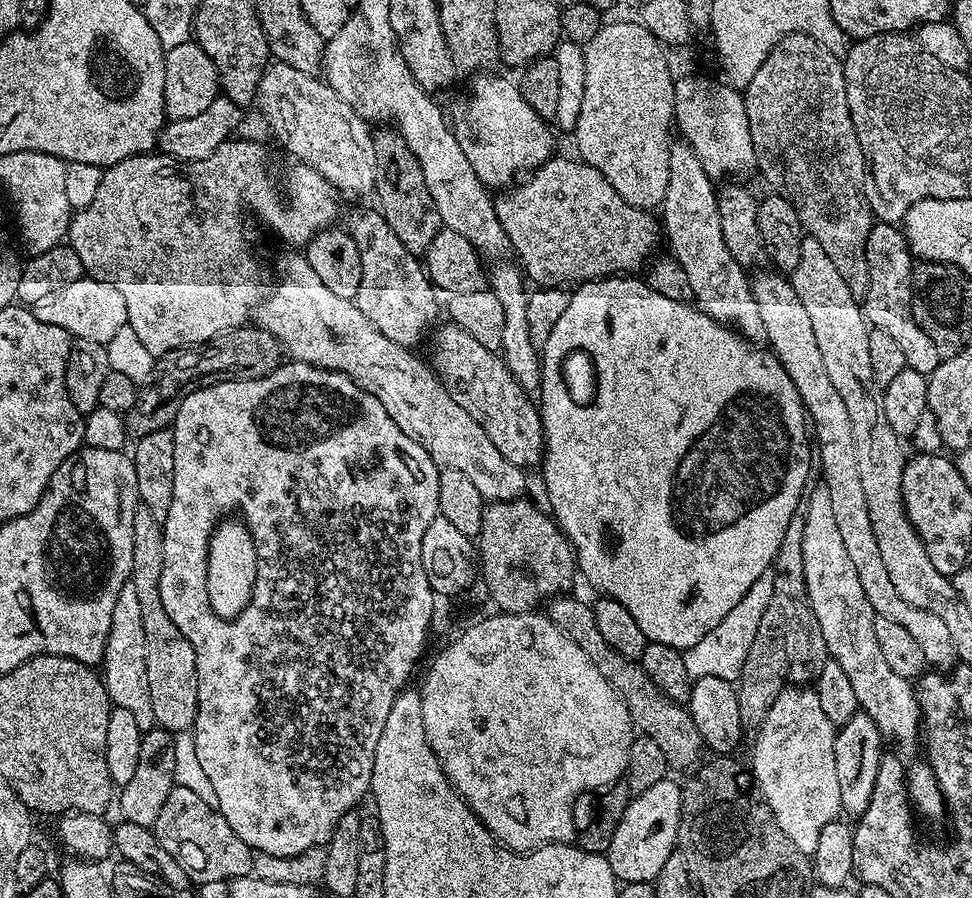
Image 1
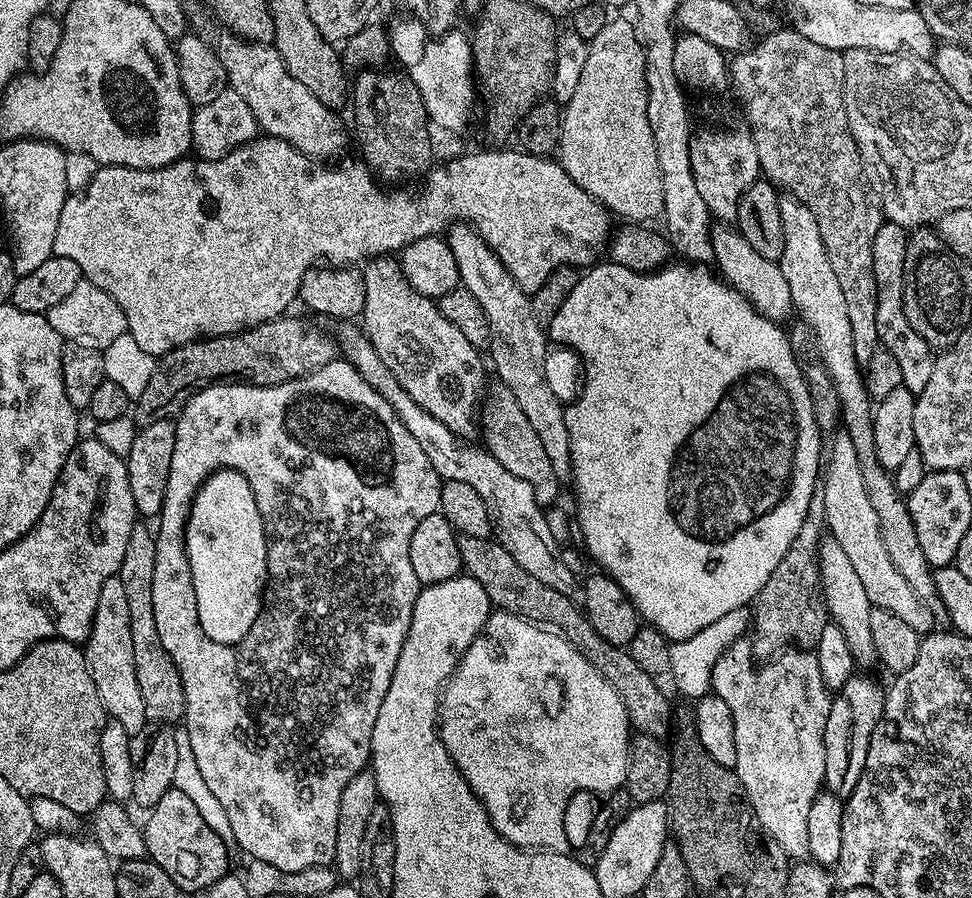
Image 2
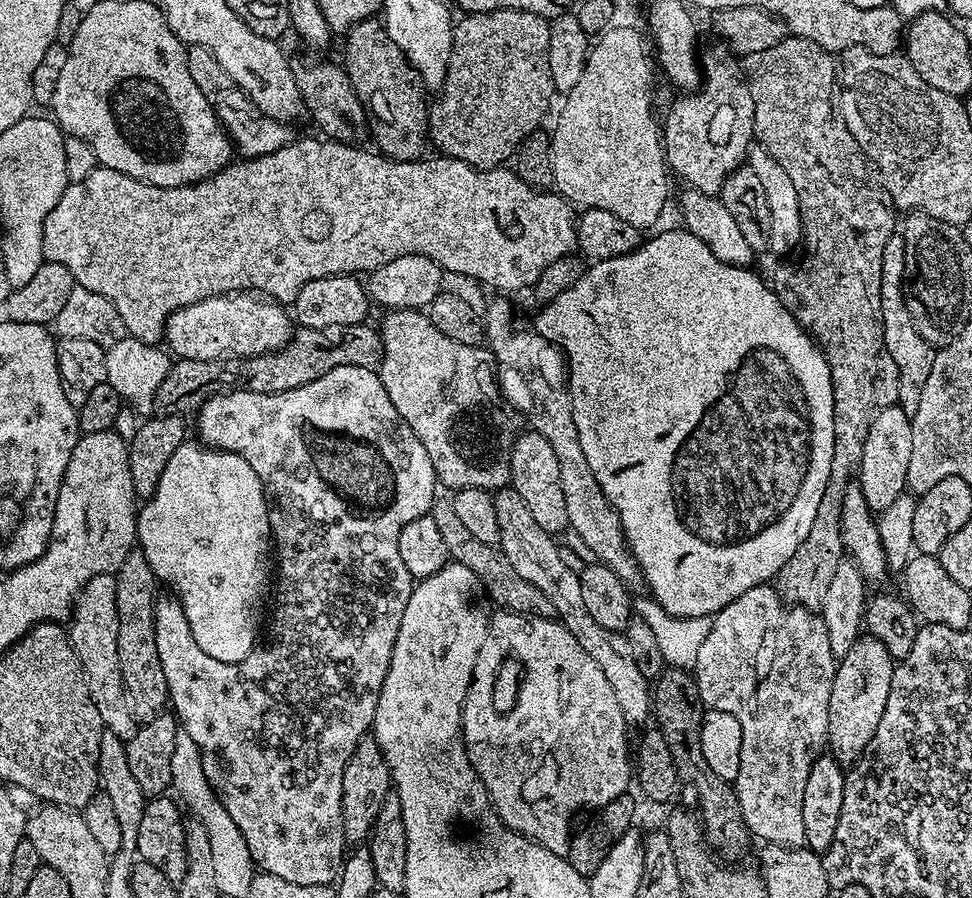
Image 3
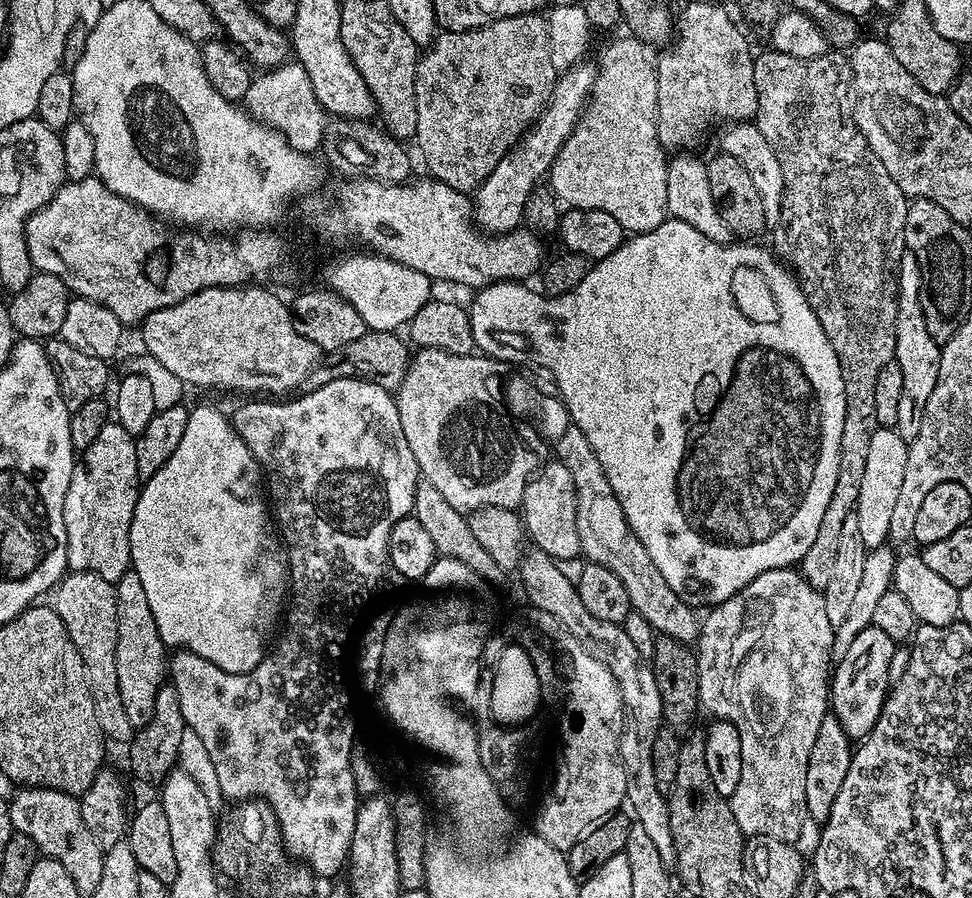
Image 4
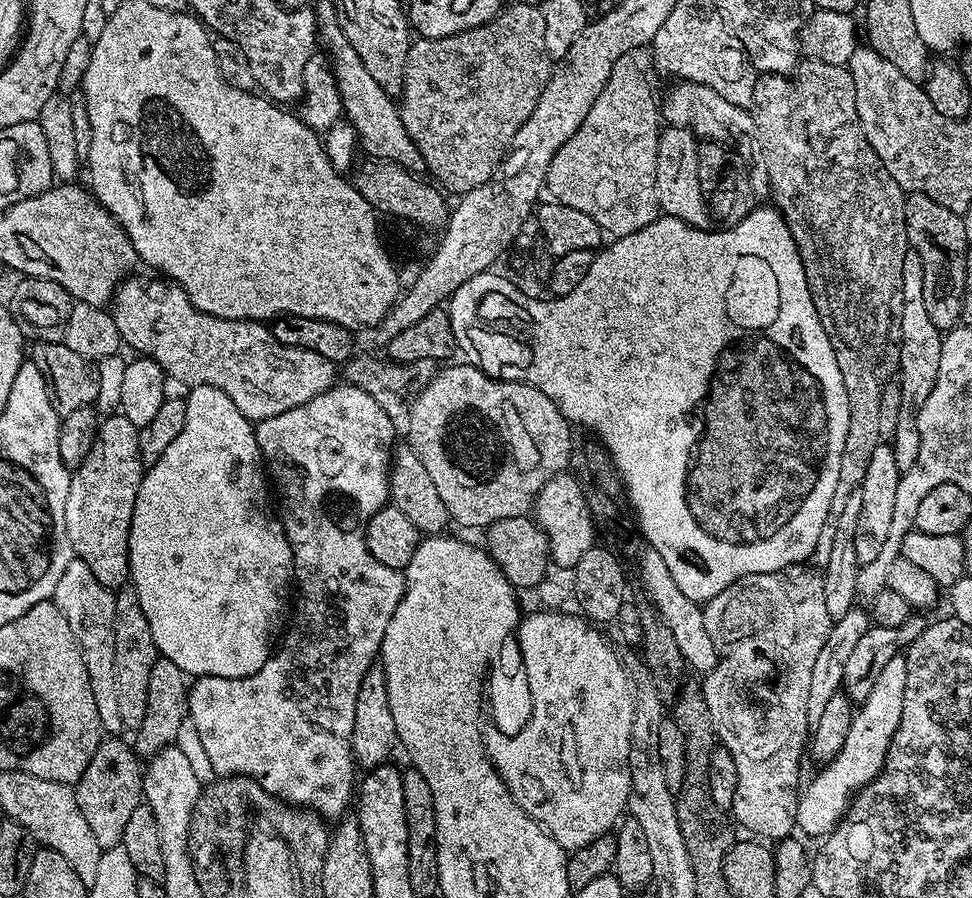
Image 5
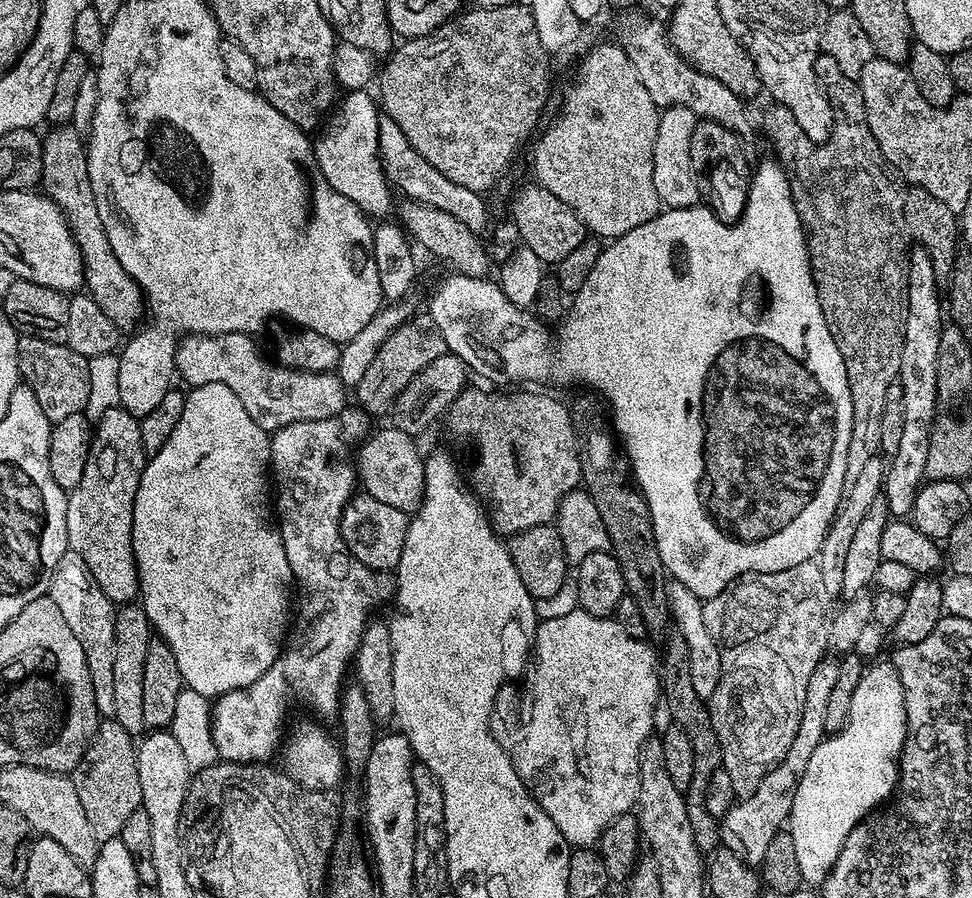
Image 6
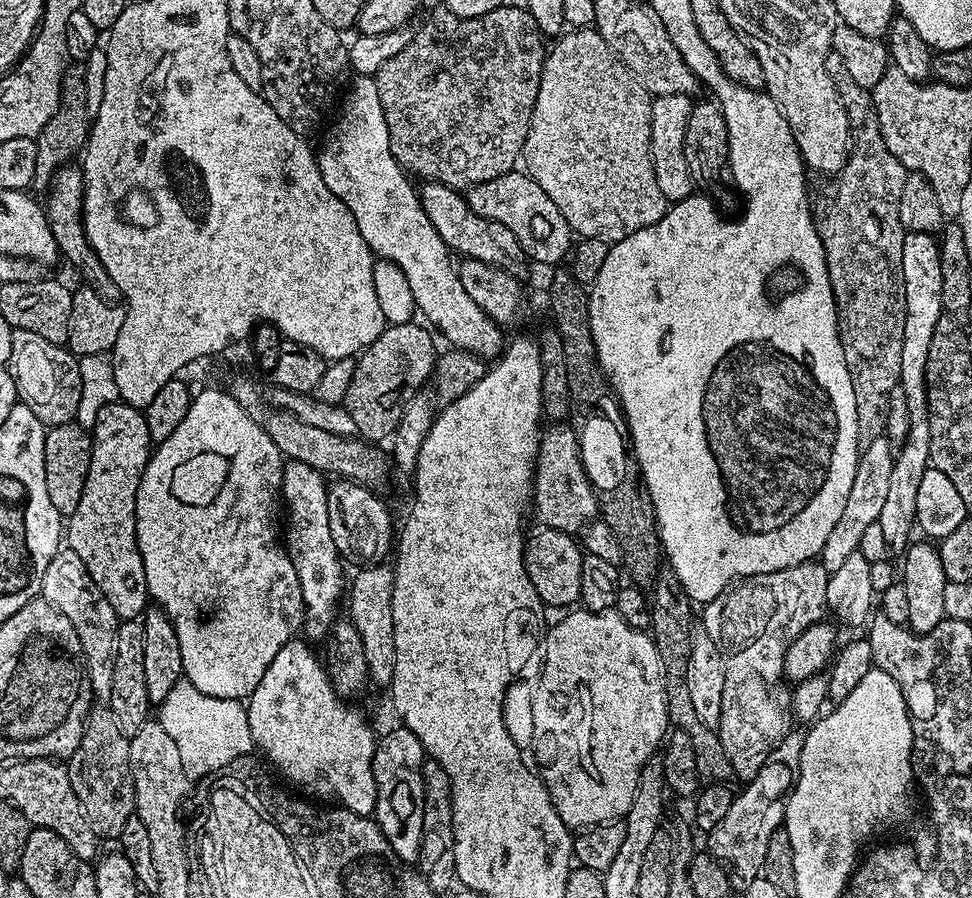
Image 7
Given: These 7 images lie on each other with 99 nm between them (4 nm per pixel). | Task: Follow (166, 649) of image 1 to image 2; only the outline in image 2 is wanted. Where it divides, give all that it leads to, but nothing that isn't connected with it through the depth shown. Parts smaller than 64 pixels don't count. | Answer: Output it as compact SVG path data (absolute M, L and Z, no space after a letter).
M137 522L134 527L130 530L130 538L126 542L126 558L122 558L122 566L119 570L120 581L124 587L126 593L126 603L130 610L130 639L134 642L134 674L138 674L138 690L142 690L142 702L146 702L146 714L148 715L149 721L155 722L160 726L172 726L176 723L183 721L184 719L184 707L186 706L186 694L184 693L184 687L182 686L182 678L180 677L180 671L174 666L174 662L170 658L170 654L166 654L166 650L162 646L162 642L158 638L158 625L154 622L154 558L156 557L156 534L155 531L150 527L147 528L147 523Z

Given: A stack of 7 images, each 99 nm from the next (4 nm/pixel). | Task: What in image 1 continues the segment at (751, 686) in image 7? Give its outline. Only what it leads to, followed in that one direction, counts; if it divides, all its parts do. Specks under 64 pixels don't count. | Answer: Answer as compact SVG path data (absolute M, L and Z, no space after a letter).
M786 686L767 705L764 721L752 740L750 771L759 795L770 806L782 834L811 858L822 826L841 815L838 769L834 767L837 725L826 718L812 686Z

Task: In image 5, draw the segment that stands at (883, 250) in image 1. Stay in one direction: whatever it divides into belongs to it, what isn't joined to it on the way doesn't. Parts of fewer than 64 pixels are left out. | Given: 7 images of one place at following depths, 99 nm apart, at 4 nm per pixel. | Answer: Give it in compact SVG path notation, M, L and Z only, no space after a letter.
M910 250L902 262L902 342L898 369L902 407L898 410L898 430L894 430L894 438L890 441L894 459L901 472L910 470L918 458L918 445L922 442L918 434L918 410L922 410L926 398L930 398L930 390L934 390L934 381L938 379L938 362L941 359L942 329L934 326L926 310L922 258Z

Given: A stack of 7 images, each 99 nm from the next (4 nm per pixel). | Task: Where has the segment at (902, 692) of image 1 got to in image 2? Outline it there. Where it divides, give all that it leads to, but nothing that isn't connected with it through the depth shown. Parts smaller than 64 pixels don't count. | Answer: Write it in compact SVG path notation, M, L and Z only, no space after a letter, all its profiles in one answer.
M832 535L821 539L816 556L820 560L820 586L824 597L824 605L828 607L831 623L838 625L842 634L846 634L846 646L850 646L850 654L857 665L877 663L874 650L874 638L870 638L870 610L872 604L866 598L866 589L862 587L854 565L846 559L842 546Z

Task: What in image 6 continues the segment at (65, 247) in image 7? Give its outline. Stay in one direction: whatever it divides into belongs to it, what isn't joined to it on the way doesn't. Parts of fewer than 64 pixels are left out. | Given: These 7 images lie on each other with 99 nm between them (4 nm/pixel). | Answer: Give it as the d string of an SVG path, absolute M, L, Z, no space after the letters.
M71 123L61 124L51 130L53 132L48 137L45 135L42 140L42 174L39 187L44 195L49 196L64 211L74 242L82 254L87 295L94 302L98 302L99 308L106 313L106 318L110 318L110 322L114 322L114 326L121 333L131 333L146 316L144 292L138 282L134 282L134 278L130 278L130 274L122 270L118 258L114 258L114 250L110 250L110 238L106 238L102 218L98 218L94 186L90 186L85 137L80 136Z

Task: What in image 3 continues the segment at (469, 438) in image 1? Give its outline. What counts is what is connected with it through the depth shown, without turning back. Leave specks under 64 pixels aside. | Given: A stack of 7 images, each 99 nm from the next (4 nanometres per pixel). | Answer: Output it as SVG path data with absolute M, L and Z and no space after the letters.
M511 487L499 489L493 495L494 514L498 514L498 530L500 531L500 542L498 547L506 554L510 566L518 574L518 578L526 578L530 586L538 586L550 602L554 602L556 611L555 619L563 624L570 634L598 662L602 674L606 674L606 682L610 682L610 690L614 690L614 698L618 698L618 706L622 706L624 720L629 726L636 726L644 719L649 719L652 712L652 688L650 682L638 670L634 663L634 653L630 651L630 642L619 632L606 630L606 626L598 626L594 622L590 610L586 610L586 605L582 598L582 582L579 571L564 561L564 556L560 553L560 548L555 544L553 533L542 530L538 522L534 522L534 517L530 514L526 502L518 493L513 492Z

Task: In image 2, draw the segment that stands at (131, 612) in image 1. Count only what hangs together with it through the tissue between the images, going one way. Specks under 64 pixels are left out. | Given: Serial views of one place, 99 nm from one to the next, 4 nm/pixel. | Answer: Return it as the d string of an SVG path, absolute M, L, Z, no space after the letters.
M119 575L106 578L106 582L102 582L102 594L98 594L98 610L94 610L92 629L82 647L84 661L88 663L90 678L94 678L94 686L98 686L98 698L102 698L104 711L111 719L122 722L122 730L126 730L129 737L136 738L144 727L149 727L150 721L146 714L146 702L142 702L142 690L138 690L138 674L134 674L134 642L130 639L130 610Z

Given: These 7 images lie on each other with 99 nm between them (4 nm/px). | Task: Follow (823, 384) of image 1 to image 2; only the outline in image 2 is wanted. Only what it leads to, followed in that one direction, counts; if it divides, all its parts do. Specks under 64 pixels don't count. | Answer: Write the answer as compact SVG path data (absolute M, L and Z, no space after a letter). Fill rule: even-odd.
M720 226L712 233L712 254L715 264L720 266L720 273L723 279L727 281L736 291L741 292L745 298L760 311L767 320L775 320L784 322L788 315L793 315L792 295L790 294L790 285L786 283L786 277L782 275L779 263L770 258L762 258L762 254L758 254L758 250L754 250L754 246L750 246L750 242L746 242L746 238L732 226ZM843 430L826 448L826 463L822 468L822 491L826 510L824 522L827 531L842 546L846 559L854 565L862 587L866 589L866 598L874 608L890 610L913 627L914 631L927 634L937 627L938 617L914 594L910 582L898 574L898 566L890 562L890 554L886 554L886 545L882 543L882 530L878 526L878 514L870 502L870 494L866 494L866 482L862 478L862 466L858 462L858 450L854 442L850 442L850 434Z

